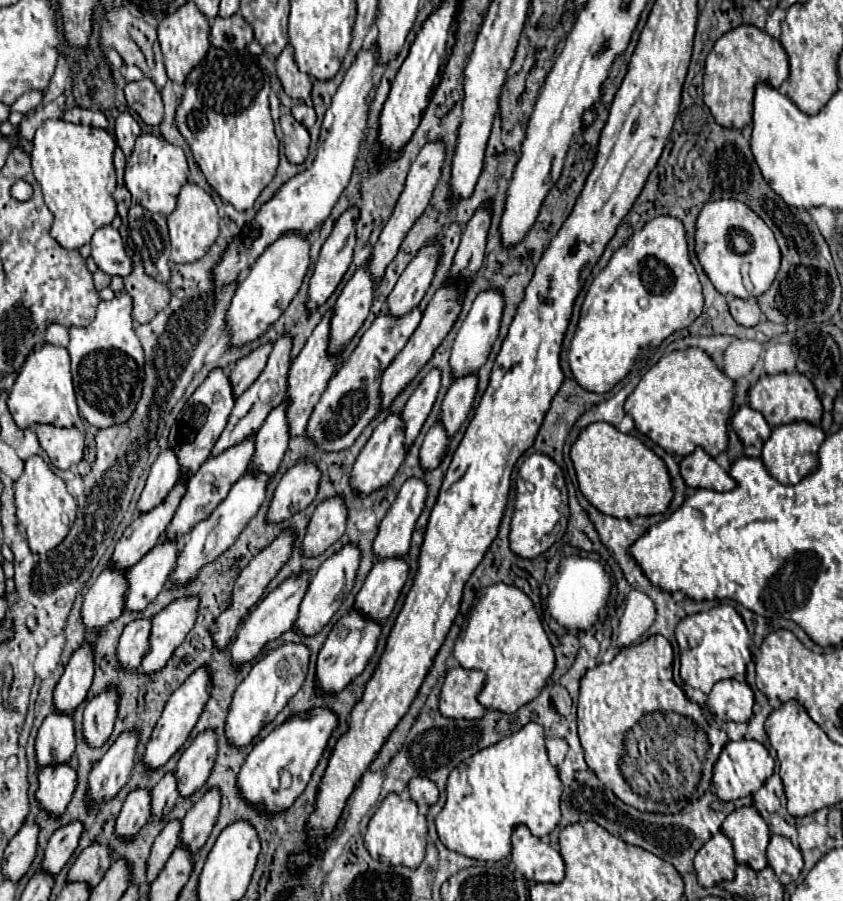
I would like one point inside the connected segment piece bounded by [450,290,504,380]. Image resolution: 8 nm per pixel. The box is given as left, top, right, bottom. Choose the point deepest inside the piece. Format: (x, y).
(472, 345)

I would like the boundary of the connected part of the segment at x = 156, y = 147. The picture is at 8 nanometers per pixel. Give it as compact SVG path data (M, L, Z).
M154 134L138 136L134 152L126 164L126 186L132 198L142 208L168 216L176 206L176 196L186 176L188 176L188 164L186 164L186 154L180 146L174 146L166 142L162 136L154 136Z

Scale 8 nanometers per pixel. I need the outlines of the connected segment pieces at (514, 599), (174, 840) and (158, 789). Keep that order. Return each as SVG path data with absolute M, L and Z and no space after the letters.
M492 584L480 590L470 620L456 640L454 658L462 668L478 668L486 674L478 702L488 710L506 714L514 714L534 700L554 670L554 652L532 600L508 584Z
M172 820L154 840L152 852L150 852L150 882L158 878L158 872L162 872L162 864L166 864L166 860L170 858L170 852L174 852L174 848L178 846L178 836L180 836L180 822Z
M166 774L152 790L152 802L150 802L152 818L154 816L162 816L162 820L168 818L168 814L176 806L176 800L178 800L178 790L174 774Z

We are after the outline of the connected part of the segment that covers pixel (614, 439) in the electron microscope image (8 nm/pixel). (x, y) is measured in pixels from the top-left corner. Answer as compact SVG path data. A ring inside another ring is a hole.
M588 424L572 444L570 458L580 492L602 514L614 518L652 516L664 512L672 500L670 476L664 462L636 436L622 434L612 424Z

